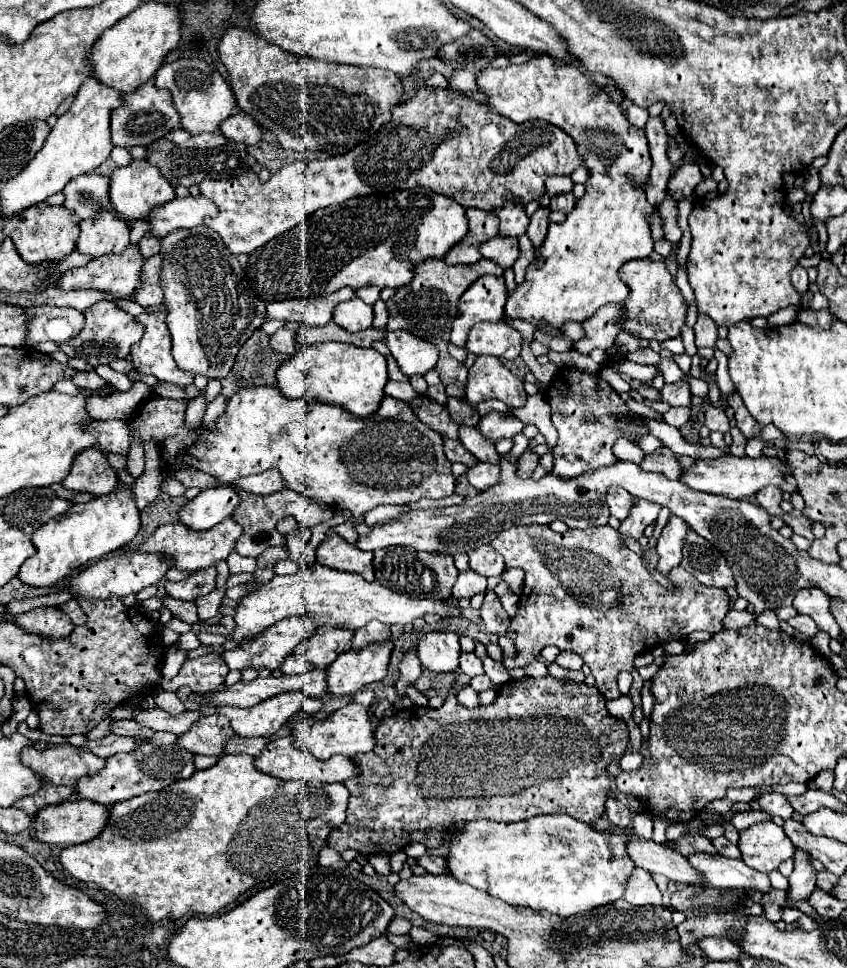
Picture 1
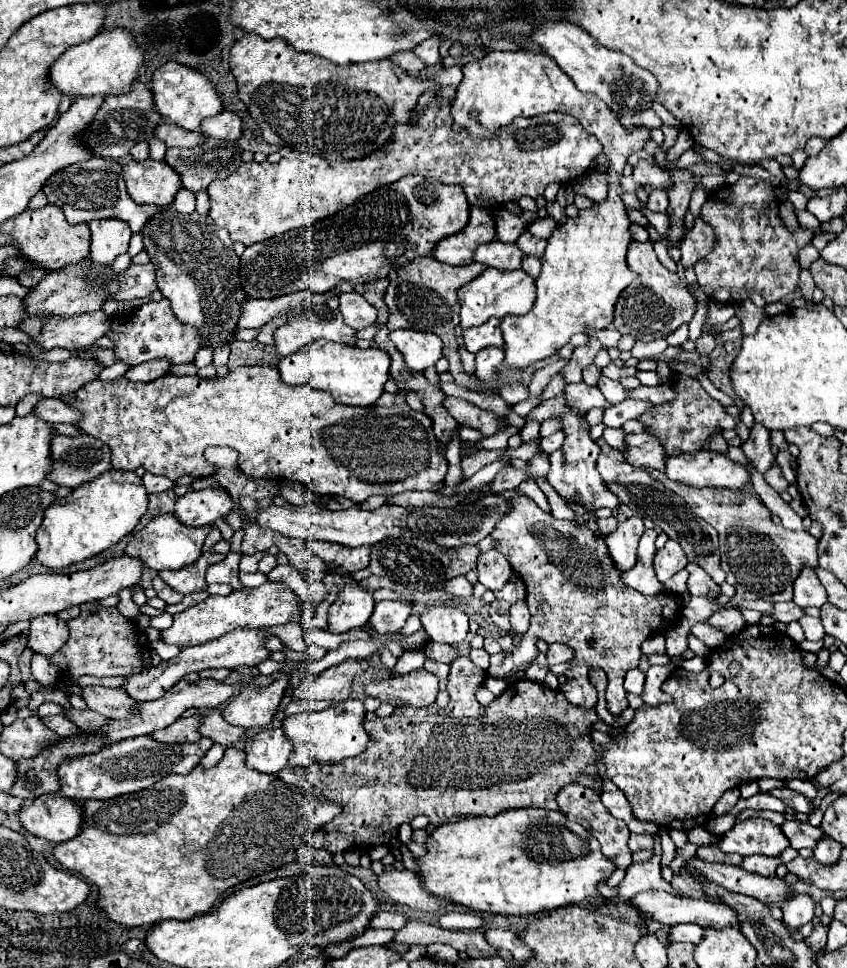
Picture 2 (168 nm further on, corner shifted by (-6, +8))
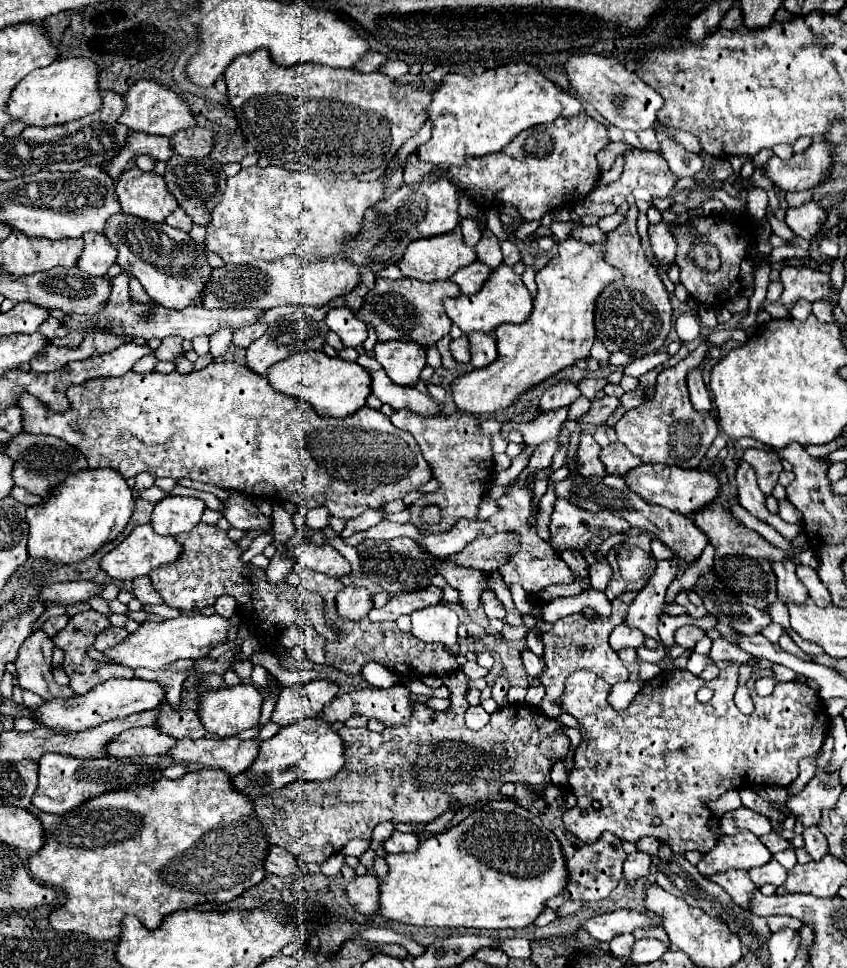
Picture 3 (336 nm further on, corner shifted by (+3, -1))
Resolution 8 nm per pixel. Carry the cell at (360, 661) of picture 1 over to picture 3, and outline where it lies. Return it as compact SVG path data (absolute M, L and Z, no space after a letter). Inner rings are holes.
M314 680L302 686L286 686L280 690L270 722L288 726L302 718L320 716L322 708L338 694L338 686L326 680Z

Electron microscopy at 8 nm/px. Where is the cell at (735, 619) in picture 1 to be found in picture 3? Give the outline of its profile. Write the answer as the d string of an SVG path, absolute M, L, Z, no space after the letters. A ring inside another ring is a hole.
M682 626L674 632L674 644L682 646L682 648L694 648L696 642L700 640L700 636L704 636L704 630L700 630L696 626Z

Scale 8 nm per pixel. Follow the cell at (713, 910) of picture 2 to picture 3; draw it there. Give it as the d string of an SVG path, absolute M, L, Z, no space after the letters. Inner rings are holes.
M624 908L610 914L592 916L580 928L586 930L598 942L610 942L618 934L634 932L634 928L646 928L646 926L660 926L660 924L650 920L646 914L638 914L636 910Z

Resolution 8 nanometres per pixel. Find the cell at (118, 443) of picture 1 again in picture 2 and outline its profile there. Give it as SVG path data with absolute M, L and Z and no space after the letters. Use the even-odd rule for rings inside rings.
M43 399L35 409L35 413L49 423L77 423L77 419L81 419L81 413L77 413L75 407L65 405L61 399Z

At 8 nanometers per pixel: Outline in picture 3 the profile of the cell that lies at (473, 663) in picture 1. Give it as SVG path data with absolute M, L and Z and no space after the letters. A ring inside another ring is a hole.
M466 662L466 664L462 666L462 670L464 670L466 676L472 678L472 680L476 680L476 678L484 678L484 676L488 674L488 670L484 670L482 666L478 666L476 662Z

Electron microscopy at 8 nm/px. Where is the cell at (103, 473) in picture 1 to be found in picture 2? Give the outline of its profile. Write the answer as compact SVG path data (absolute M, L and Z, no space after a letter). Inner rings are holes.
M55 435L51 441L51 457L53 469L49 479L73 489L113 469L109 447L91 435Z

